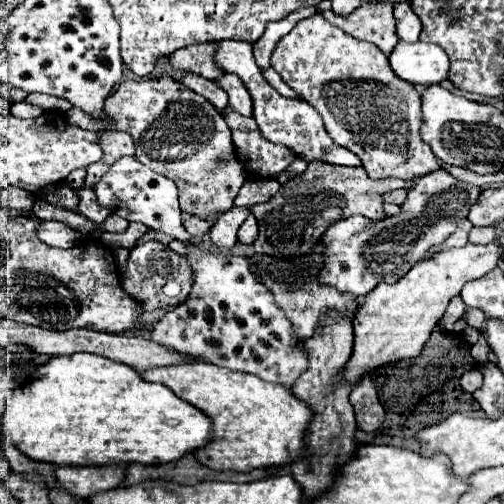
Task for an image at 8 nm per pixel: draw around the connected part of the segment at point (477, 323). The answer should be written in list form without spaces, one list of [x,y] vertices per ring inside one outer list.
[[[466,306],[464,318],[470,327],[480,331],[484,324],[485,315],[480,309],[473,309]]]

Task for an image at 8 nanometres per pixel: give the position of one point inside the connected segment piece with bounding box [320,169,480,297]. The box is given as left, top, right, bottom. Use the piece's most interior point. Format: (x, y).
(361, 253)

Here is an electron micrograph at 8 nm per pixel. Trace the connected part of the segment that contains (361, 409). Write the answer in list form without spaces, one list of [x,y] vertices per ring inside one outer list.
[[[364,375],[350,393],[350,403],[356,413],[358,429],[372,433],[376,431],[384,421],[384,407],[378,401],[378,393],[374,387],[374,381],[370,375]]]

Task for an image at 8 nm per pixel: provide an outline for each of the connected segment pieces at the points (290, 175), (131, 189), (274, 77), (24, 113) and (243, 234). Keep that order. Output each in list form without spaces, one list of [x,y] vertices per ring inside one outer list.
[[[296,157],[294,159],[294,163],[284,171],[284,173],[280,173],[276,179],[284,185],[284,183],[288,183],[288,181],[292,181],[294,177],[298,177],[298,175],[302,175],[306,171],[306,161],[302,159],[302,157]]]
[[[134,157],[118,159],[96,183],[94,193],[98,205],[106,207],[110,213],[120,215],[134,223],[144,223],[146,227],[172,235],[174,239],[180,239],[184,243],[192,243],[192,237],[182,227],[182,217],[180,217],[182,211],[178,207],[176,183],[164,175],[154,173],[150,167],[138,163]]]
[[[268,69],[268,71],[264,71],[262,73],[264,75],[264,79],[282,95],[282,97],[288,97],[288,99],[298,99],[298,95],[280,79],[280,75],[274,71],[274,69]]]
[[[14,103],[12,105],[12,115],[14,117],[20,117],[20,119],[28,119],[28,117],[38,117],[42,115],[44,111],[34,107],[34,105],[26,105],[26,103]]]
[[[250,215],[250,217],[242,223],[242,227],[238,229],[238,241],[240,241],[240,243],[252,243],[256,237],[258,237],[258,225],[256,225],[254,215]]]

